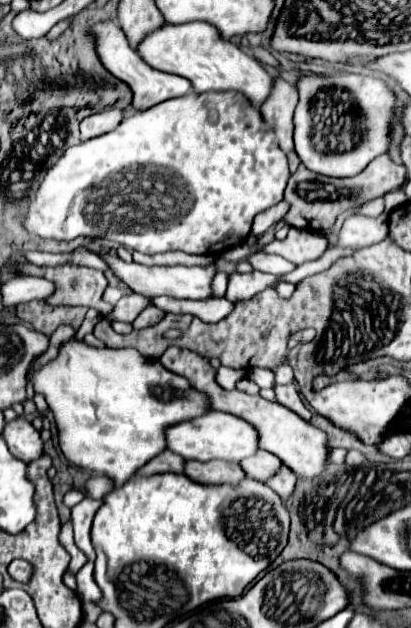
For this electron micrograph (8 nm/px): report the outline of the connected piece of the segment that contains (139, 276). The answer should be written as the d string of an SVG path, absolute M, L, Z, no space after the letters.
M98 252L98 256L106 262L106 266L114 272L114 276L124 282L132 292L142 296L172 296L172 298L192 298L192 300L206 300L212 296L210 282L214 278L214 266L206 268L188 268L188 266L142 266L136 262L126 264L122 258L110 252Z

